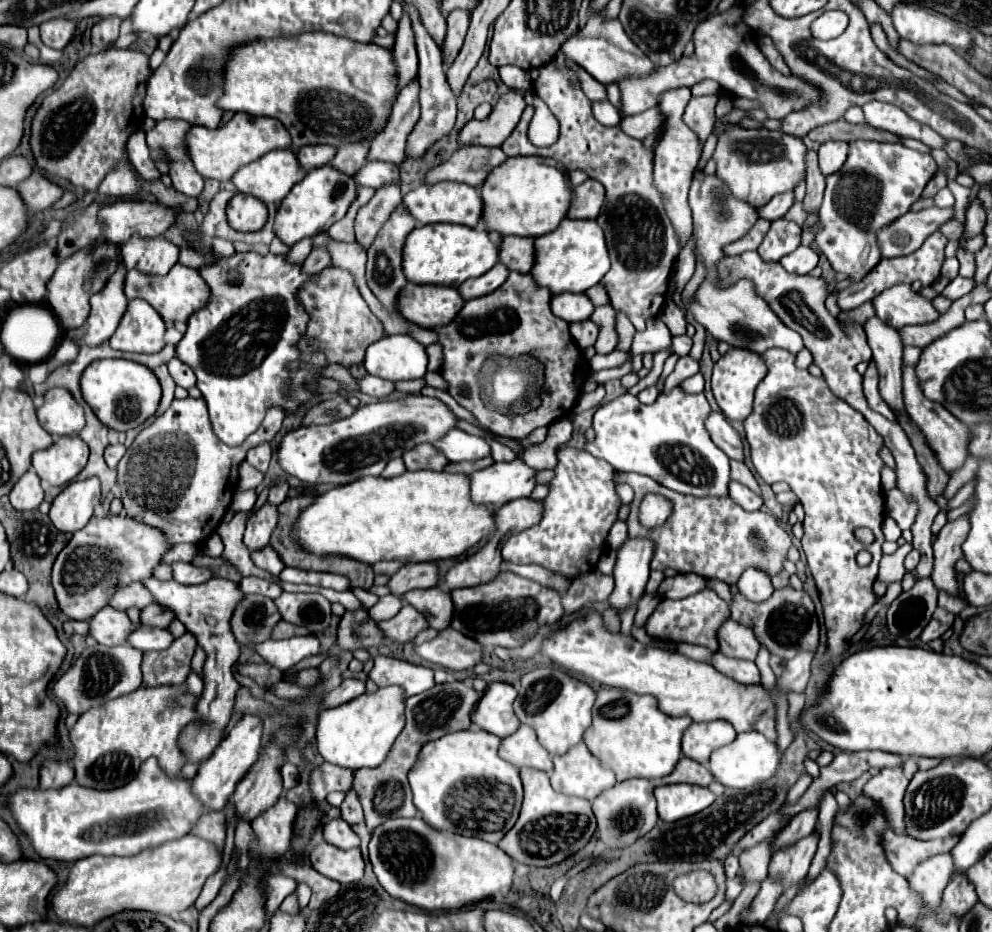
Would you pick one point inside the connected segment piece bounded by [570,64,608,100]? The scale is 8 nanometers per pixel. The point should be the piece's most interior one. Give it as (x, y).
(594, 91)

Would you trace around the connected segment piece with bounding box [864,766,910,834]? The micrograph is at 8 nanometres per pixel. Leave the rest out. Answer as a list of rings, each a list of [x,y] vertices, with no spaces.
[[[894,766],[894,768],[882,768],[864,786],[864,794],[874,798],[876,802],[882,802],[892,830],[900,832],[900,834],[904,834],[904,830],[902,830],[902,818],[904,818],[902,796],[906,792],[908,782],[910,780],[904,776],[902,766]]]

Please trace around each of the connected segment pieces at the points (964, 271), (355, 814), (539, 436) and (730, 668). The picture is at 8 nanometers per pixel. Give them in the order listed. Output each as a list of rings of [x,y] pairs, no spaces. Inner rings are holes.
[[[964,236],[960,238],[960,246],[958,246],[958,252],[956,252],[956,258],[960,262],[960,276],[964,278],[974,278],[974,270],[976,270],[976,264],[974,264],[974,254],[968,252],[964,246]]]
[[[350,790],[340,806],[340,812],[342,812],[342,820],[346,820],[350,826],[354,824],[360,824],[364,822],[364,814],[362,814],[362,806],[354,794],[354,790]]]
[[[548,427],[538,428],[534,430],[534,432],[530,434],[530,436],[528,436],[525,439],[518,440],[518,442],[520,442],[520,444],[522,444],[523,446],[526,446],[526,448],[538,445],[546,439],[547,432],[548,432]]]
[[[716,652],[714,658],[712,658],[712,666],[718,672],[722,672],[724,676],[736,680],[738,684],[744,684],[744,686],[760,684],[760,670],[756,668],[754,662],[738,660],[738,658],[728,658],[722,652]]]

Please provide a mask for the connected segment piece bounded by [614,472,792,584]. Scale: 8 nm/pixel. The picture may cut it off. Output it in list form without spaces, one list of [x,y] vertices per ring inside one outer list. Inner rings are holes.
[[[616,472],[614,482],[630,484],[630,488],[634,490],[634,500],[630,502],[630,516],[626,520],[628,538],[634,540],[646,538],[654,542],[654,556],[650,562],[652,570],[674,568],[680,574],[694,572],[698,576],[724,580],[726,584],[738,582],[746,566],[758,566],[768,574],[776,574],[782,570],[782,560],[786,558],[792,540],[790,534],[784,528],[780,528],[780,524],[774,520],[774,516],[762,510],[746,512],[730,496],[706,496],[706,498],[684,496],[664,488],[656,480],[642,474]],[[648,492],[660,492],[662,496],[674,502],[674,514],[670,522],[666,522],[656,530],[646,530],[636,522],[636,502],[640,502]]]

